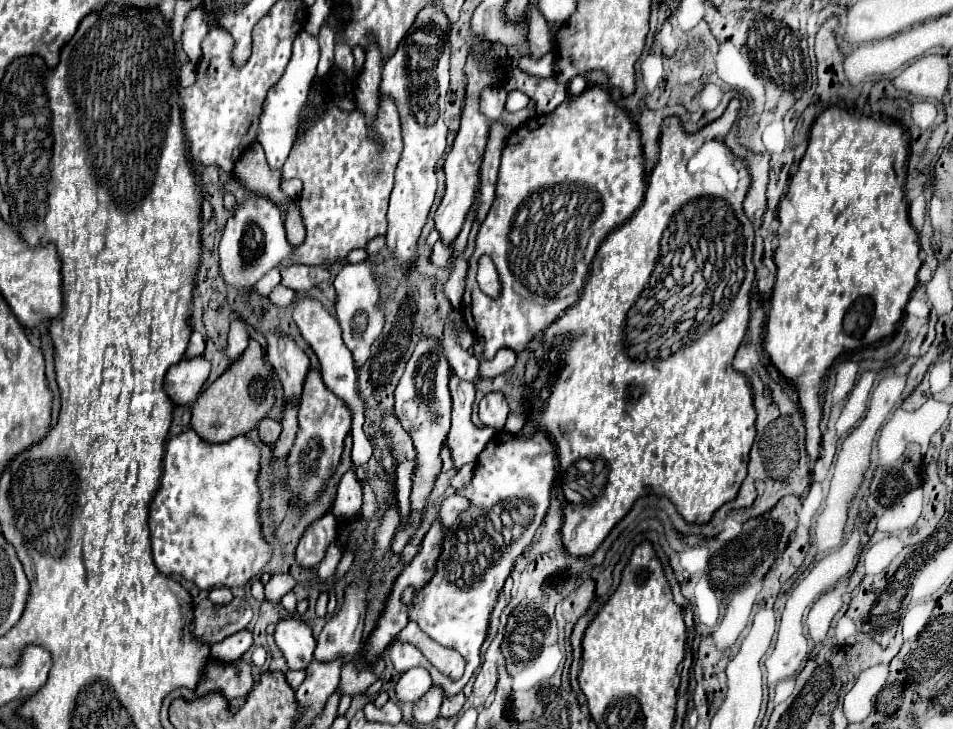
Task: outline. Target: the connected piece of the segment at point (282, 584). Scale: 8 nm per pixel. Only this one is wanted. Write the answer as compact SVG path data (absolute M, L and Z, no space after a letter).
M272 575L272 579L264 585L266 601L280 601L288 591L292 591L296 581L290 575Z

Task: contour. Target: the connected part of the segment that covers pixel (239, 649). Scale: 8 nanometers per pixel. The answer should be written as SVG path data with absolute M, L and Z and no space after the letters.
M240 631L228 639L224 639L224 643L216 643L216 647L212 647L212 655L220 661L236 661L240 659L248 649L252 647L252 633L250 631Z

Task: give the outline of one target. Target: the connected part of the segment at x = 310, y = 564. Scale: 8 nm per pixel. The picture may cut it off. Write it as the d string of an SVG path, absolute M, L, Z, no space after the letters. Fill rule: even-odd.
M328 513L322 519L310 523L308 529L302 533L296 549L296 561L304 569L314 569L316 565L320 565L328 545L334 539L336 539L336 517Z

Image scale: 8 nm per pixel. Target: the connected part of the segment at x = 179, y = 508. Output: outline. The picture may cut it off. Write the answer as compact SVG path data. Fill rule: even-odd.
M186 429L176 437L170 437L166 443L166 453L164 453L164 461L162 461L162 479L160 479L160 487L156 489L152 503L150 503L150 539L152 539L152 555L154 555L154 563L158 567L160 573L164 575L182 575L184 579L194 581L200 589L214 589L214 587L244 587L250 579L258 577L258 571L264 569L266 559L270 559L272 555L272 545L266 543L262 539L262 531L260 531L260 523L258 523L258 503L260 503L260 491L256 485L256 475L260 469L260 449L246 437L246 435L238 435L226 443L208 443L206 439L202 439L194 429Z

